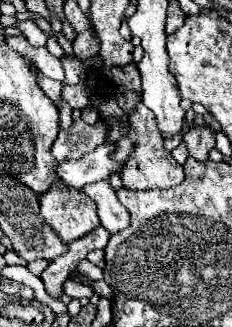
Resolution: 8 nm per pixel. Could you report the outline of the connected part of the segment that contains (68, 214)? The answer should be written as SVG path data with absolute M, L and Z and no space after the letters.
M49 190L39 196L41 216L65 240L65 244L89 234L99 226L95 202L79 190Z

